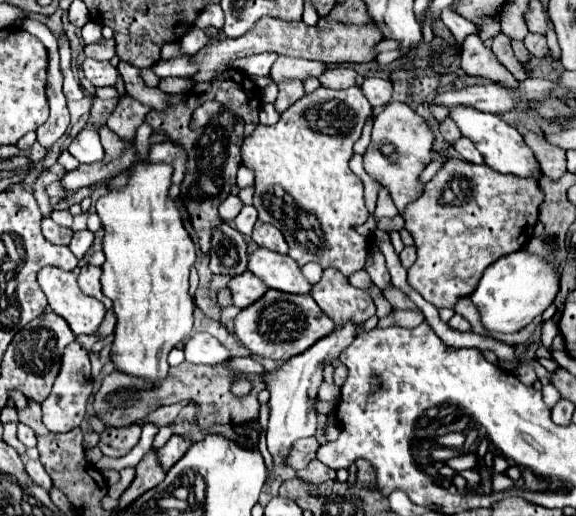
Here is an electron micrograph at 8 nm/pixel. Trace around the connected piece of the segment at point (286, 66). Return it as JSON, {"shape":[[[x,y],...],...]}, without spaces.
{"shape":[[[279,56],[279,60],[273,64],[271,68],[271,78],[275,82],[281,80],[305,80],[309,76],[321,76],[327,70],[327,64],[323,62],[307,62],[303,58],[287,58],[287,56]]]}

